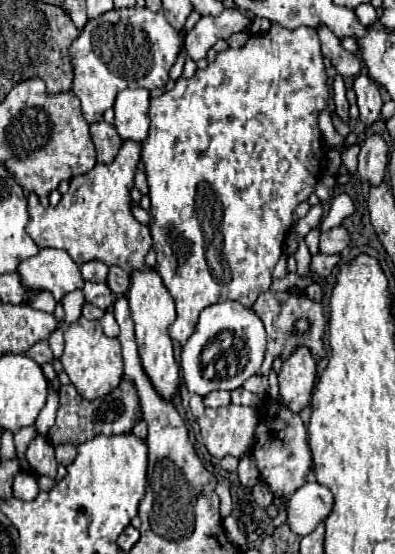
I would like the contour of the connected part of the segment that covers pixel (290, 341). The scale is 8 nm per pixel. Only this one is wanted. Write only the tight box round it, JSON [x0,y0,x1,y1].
[254,290,326,376]

